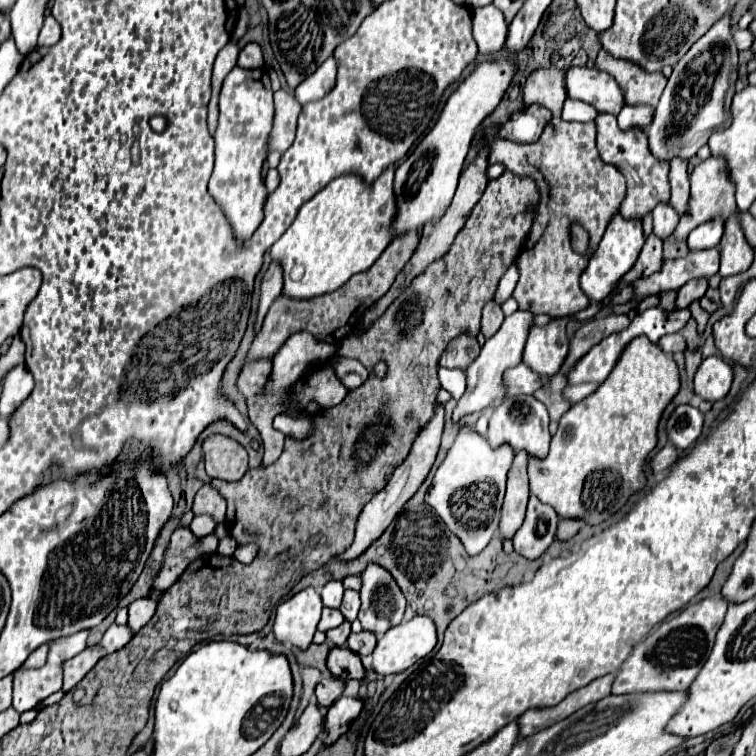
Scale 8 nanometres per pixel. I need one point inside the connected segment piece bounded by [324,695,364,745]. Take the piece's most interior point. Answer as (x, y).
(339, 717)

